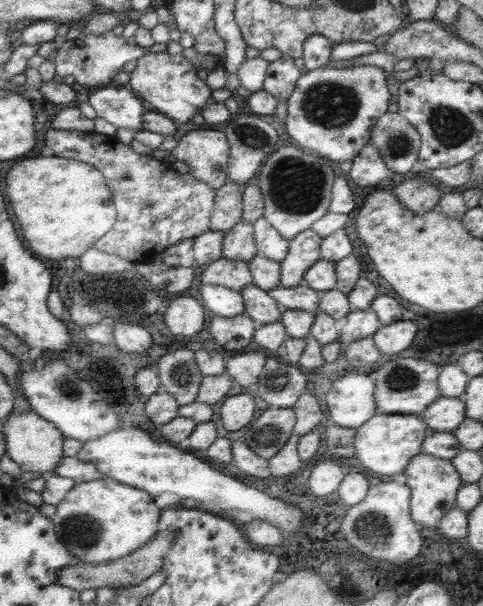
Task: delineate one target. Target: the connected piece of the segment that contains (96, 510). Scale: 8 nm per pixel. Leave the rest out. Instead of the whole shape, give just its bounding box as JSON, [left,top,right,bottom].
[49,478,161,562]

